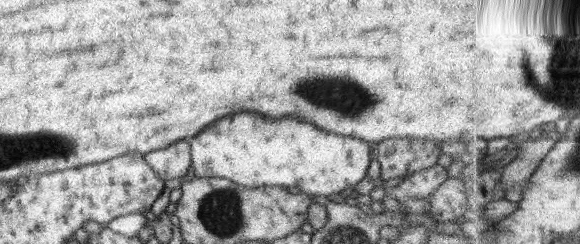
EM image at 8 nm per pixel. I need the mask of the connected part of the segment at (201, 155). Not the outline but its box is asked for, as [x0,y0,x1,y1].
[190,112,369,196]

